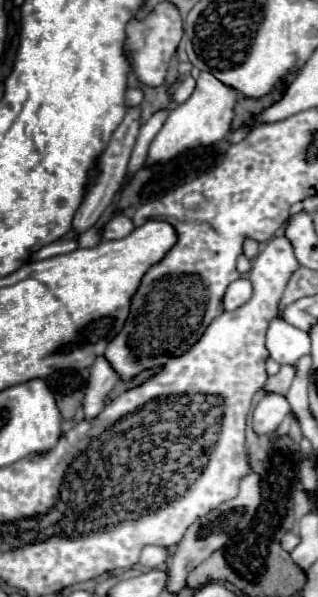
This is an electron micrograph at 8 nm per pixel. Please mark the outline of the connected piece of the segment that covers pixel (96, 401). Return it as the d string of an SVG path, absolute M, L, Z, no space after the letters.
M99 356L99 360L95 360L95 364L91 366L91 378L83 398L85 420L95 418L105 408L107 394L113 390L117 382L119 382L117 372L111 368L111 364L103 356Z

